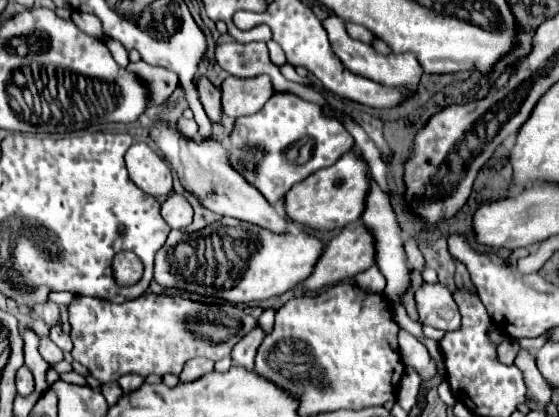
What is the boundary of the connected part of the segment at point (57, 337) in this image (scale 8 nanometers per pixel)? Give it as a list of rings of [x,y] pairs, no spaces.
[[[52,328],[52,330],[50,330],[50,338],[52,338],[52,342],[54,342],[58,348],[62,348],[64,352],[70,352],[70,350],[72,350],[72,340],[70,340],[70,336],[66,336],[66,334],[62,332],[62,328]]]

